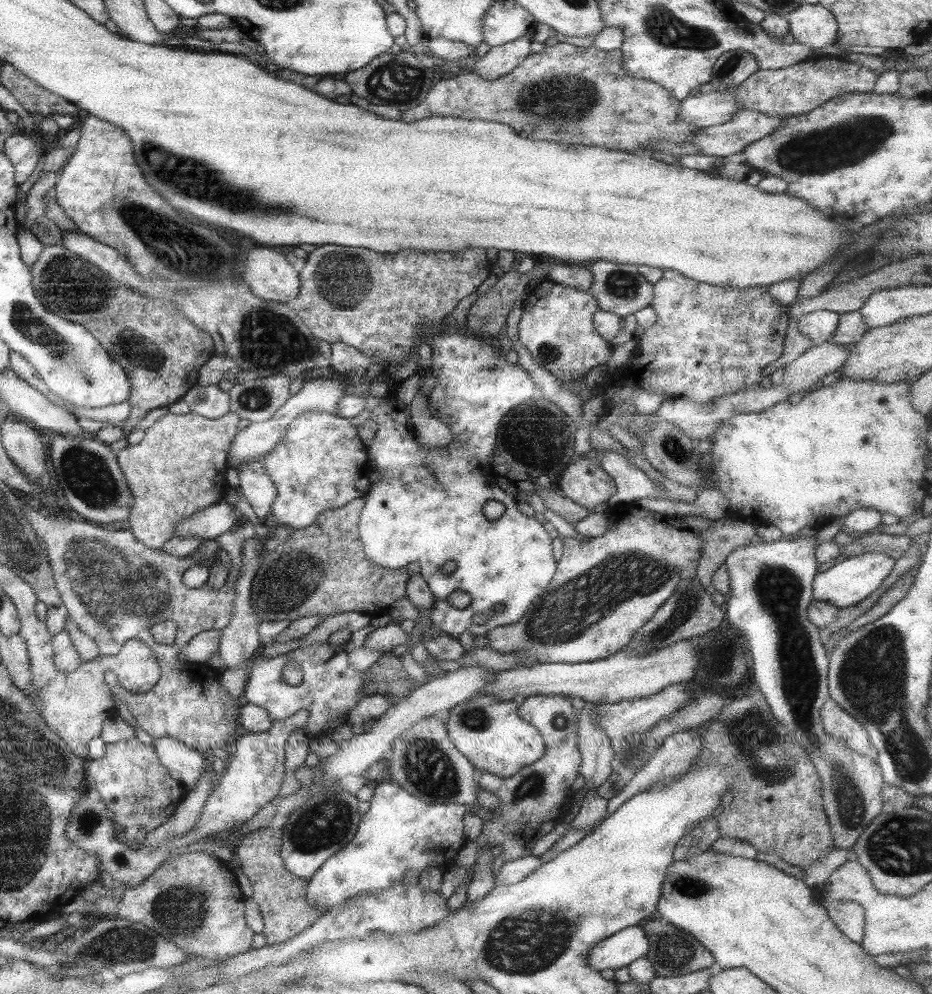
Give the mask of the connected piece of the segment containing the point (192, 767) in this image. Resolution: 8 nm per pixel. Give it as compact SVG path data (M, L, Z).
M155 738L154 748L160 765L163 765L169 776L179 780L183 789L192 791L203 777L208 764L208 755L188 748L175 738Z

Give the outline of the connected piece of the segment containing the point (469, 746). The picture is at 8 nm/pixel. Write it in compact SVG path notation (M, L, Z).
M478 696L449 710L445 721L450 742L482 773L510 777L531 766L544 755L545 741L531 724L520 718L516 701L499 700L494 696Z

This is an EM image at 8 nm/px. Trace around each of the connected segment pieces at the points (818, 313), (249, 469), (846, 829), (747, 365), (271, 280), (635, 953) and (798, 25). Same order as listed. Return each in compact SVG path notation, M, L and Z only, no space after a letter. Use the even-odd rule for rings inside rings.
M815 310L814 312L803 314L797 320L797 327L804 337L819 345L831 340L831 336L834 336L840 315L829 310Z
M260 461L246 463L238 469L239 486L244 498L259 519L269 517L277 495L275 484Z
M830 735L809 753L823 784L823 807L831 826L836 849L852 849L862 831L882 813L883 776L876 761L850 750L841 740Z
M673 270L663 271L663 276L653 285L651 307L657 314L654 326L645 329L637 338L634 355L622 368L608 372L608 381L602 381L597 390L610 383L615 387L668 394L668 400L684 399L707 403L715 398L752 388L760 384L762 369L776 362L783 353L789 310L774 300L768 287L749 287L748 289L716 288L708 284L688 280ZM678 342L682 348L660 348Z
M254 248L246 254L242 278L242 284L262 300L287 303L300 291L299 272L290 259L268 248Z
M636 925L616 932L600 941L587 956L587 963L600 972L618 970L632 961L646 957L649 940L644 927Z
M805 3L786 16L794 40L812 49L834 44L837 20L832 12L818 4Z

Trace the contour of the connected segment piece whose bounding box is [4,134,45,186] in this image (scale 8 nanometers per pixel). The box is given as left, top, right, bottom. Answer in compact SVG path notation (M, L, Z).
M12 135L4 144L4 153L12 162L16 185L23 184L34 172L40 157L45 153L36 140L27 135Z

